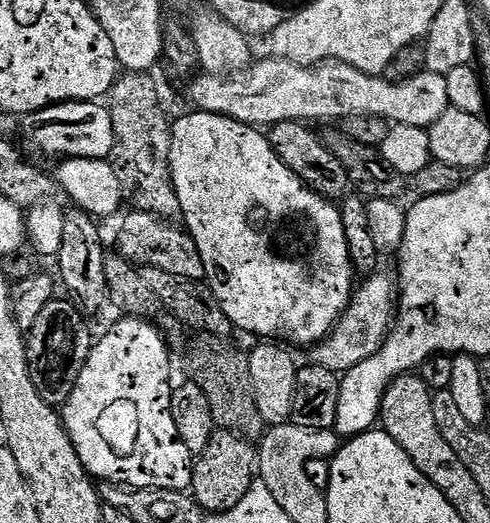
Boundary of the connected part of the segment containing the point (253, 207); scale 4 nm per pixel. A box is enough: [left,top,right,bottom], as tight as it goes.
[170,110,356,348]

